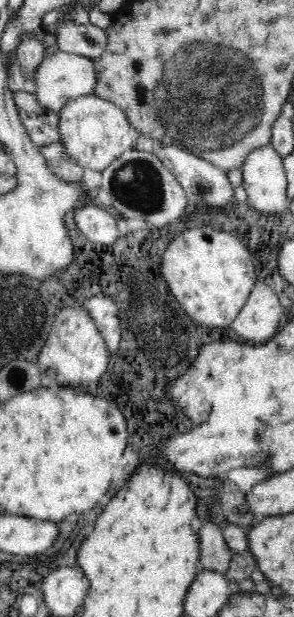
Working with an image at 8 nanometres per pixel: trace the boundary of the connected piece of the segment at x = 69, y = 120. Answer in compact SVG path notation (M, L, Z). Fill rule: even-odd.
M95 94L76 97L65 103L58 112L58 130L66 157L83 167L101 171L121 153L134 149L138 136L120 106Z

